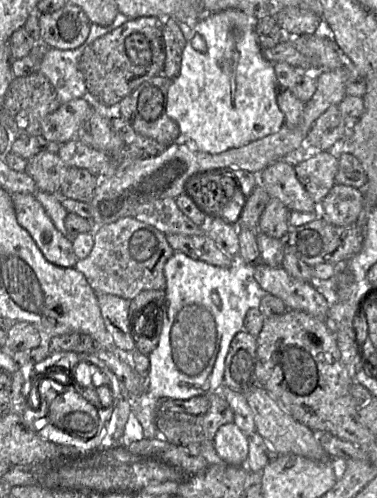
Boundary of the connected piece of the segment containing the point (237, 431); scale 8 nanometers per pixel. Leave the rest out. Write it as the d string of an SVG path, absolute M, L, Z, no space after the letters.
M235 423L221 426L213 443L218 456L224 463L245 467L249 451L248 437Z

